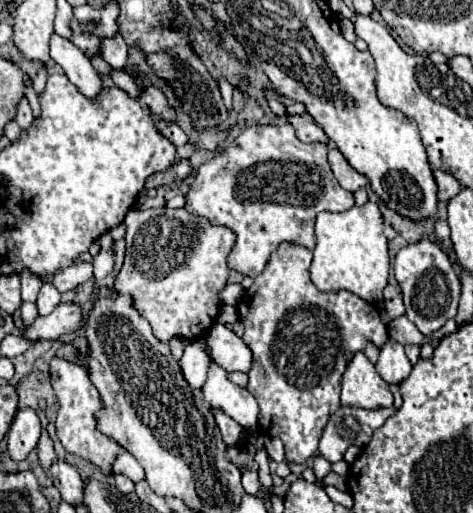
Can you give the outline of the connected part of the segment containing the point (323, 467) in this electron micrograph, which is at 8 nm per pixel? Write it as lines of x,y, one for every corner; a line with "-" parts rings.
315,457
315,461
313,461
313,473
315,473
317,481
323,481
323,477
325,477
329,471
331,471
331,463
325,461
323,457

